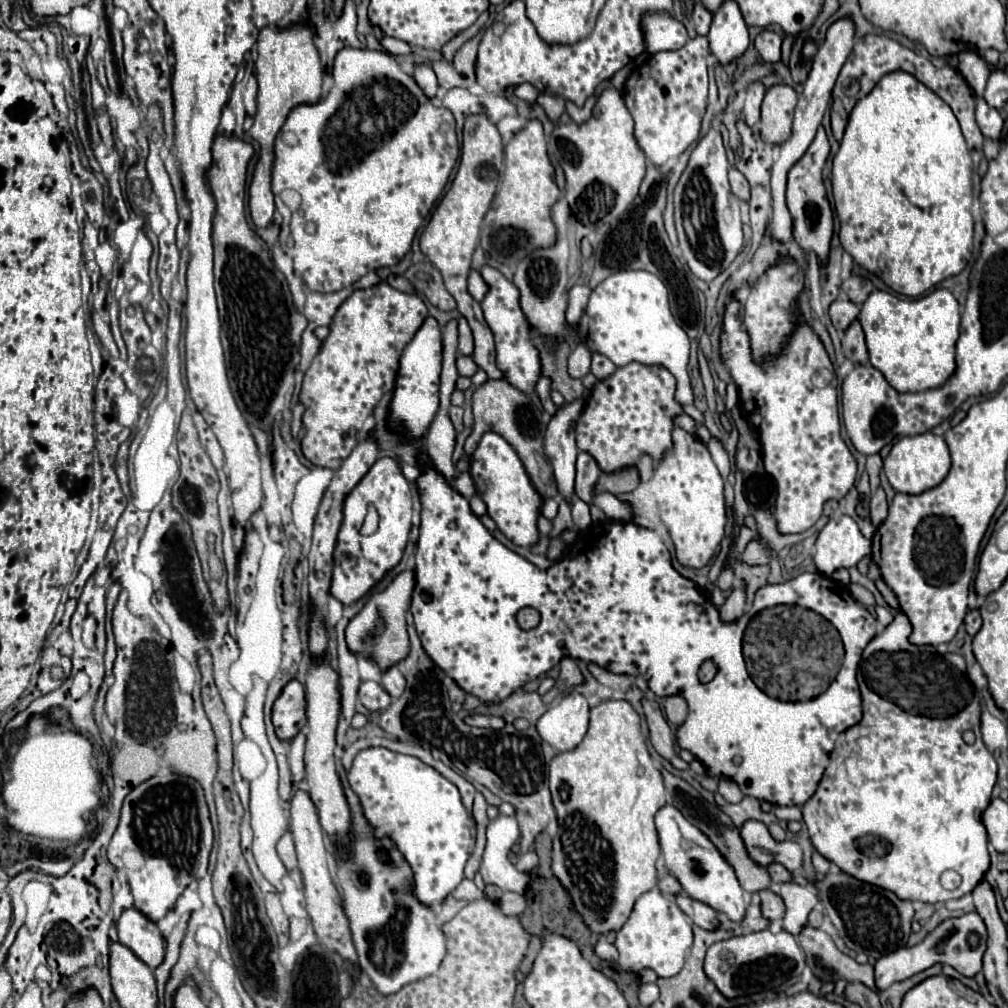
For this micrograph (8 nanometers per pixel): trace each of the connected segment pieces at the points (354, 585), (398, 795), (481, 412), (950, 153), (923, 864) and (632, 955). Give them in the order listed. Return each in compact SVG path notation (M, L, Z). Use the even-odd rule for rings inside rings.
M391 456L379 458L343 502L343 520L337 536L337 546L333 552L335 568L331 582L331 594L337 600L341 600L345 606L353 604L375 582L379 582L387 570L391 570L401 560L411 530L411 514L413 496L411 486L401 472L401 464ZM369 502L373 502L379 510L379 530L371 536L361 536L359 528L363 524L365 508Z
M387 748L361 750L355 756L347 778L351 788L361 798L363 812L369 824L375 828L375 836L379 838L391 836L397 848L407 858L407 862L411 864L415 874L415 896L427 906L443 902L443 898L449 896L463 880L463 866L475 848L475 826L461 802L459 790L447 778L443 778L435 768L427 766L419 758L397 754Z
M487 380L485 384L481 384L477 390L473 392L473 419L474 424L471 434L464 444L464 452L467 456L471 456L476 449L477 440L485 434L485 432L497 432L501 434L519 454L531 484L535 486L535 490L541 496L557 496L557 488L555 484L549 484L545 480L545 476L541 476L541 468L539 468L539 458L545 460L543 454L543 438L545 438L545 426L543 426L543 418L541 412L537 410L537 406L529 400L527 394L523 394L521 390L517 390L513 384L509 384L507 380Z
M903 70L885 74L849 114L845 136L833 156L833 198L845 252L903 296L921 296L941 280L957 276L973 250L971 154L953 110L925 84Z
M899 610L895 620L883 630L883 634L875 636L867 648L863 650L863 662L859 664L859 688L861 688L861 696L863 696L863 718L859 724L851 726L849 730L845 730L837 744L835 750L831 752L831 762L825 768L825 774L819 782L817 792L805 802L803 808L803 820L809 828L811 834L811 842L817 848L817 852L827 858L829 862L837 864L843 872L855 876L857 880L875 884L879 888L887 888L891 892L895 892L899 898L903 900L921 900L921 902L929 902L929 904L937 904L937 902L947 902L951 898L961 898L969 892L973 892L973 888L983 880L985 872L990 867L990 855L988 852L988 836L981 822L981 814L987 808L987 804L991 802L991 790L995 786L997 780L997 762L993 754L985 748L983 740L981 740L980 722L981 722L981 704L979 698L975 696L975 688L967 678L965 672L965 660L959 654L945 654L941 656L937 650L927 648L927 646L913 646L909 644L909 620L907 616ZM881 682L901 682L901 696L891 696L891 692L895 694L895 690L889 686L885 688L885 684ZM971 730L977 736L975 744L965 744L963 740L963 732ZM945 870L955 870L961 876L961 884L957 890L945 890L939 882L941 874Z
M653 888L637 898L629 920L617 932L615 948L619 950L619 966L627 972L639 972L643 968L655 970L659 976L675 976L683 964L685 954L693 944L693 932L689 918L679 910L673 898L665 896L659 888Z

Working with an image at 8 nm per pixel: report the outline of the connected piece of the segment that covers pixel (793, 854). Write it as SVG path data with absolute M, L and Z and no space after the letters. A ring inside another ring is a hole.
M757 820L745 822L741 828L741 836L743 836L743 842L747 846L749 856L761 866L767 866L771 862L779 862L789 872L803 866L801 846L797 842L791 842L791 840L775 842L763 822L757 822Z

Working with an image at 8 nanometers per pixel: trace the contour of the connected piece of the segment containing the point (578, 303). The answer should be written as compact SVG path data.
M575 284L569 292L569 306L567 306L567 322L571 326L577 326L585 306L587 306L587 300L589 300L589 294L591 294L591 288L587 284Z

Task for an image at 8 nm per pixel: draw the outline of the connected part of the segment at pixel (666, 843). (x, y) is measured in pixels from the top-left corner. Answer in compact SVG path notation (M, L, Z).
M665 804L657 814L655 814L655 826L659 832L659 842L663 850L665 864L669 872L681 882L683 890L699 900L711 906L717 912L725 912L729 920L741 922L745 918L745 896L743 888L739 888L739 882L735 880L733 868L719 856L717 848L695 828L673 804Z

